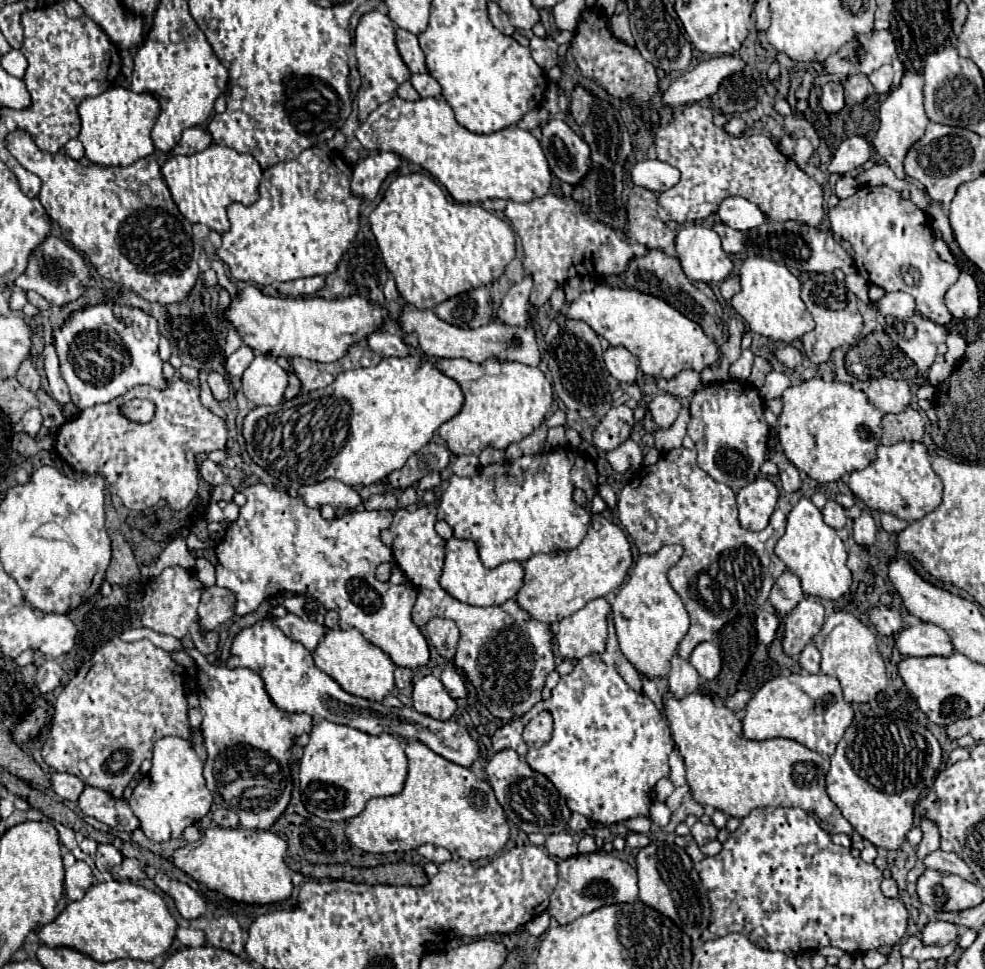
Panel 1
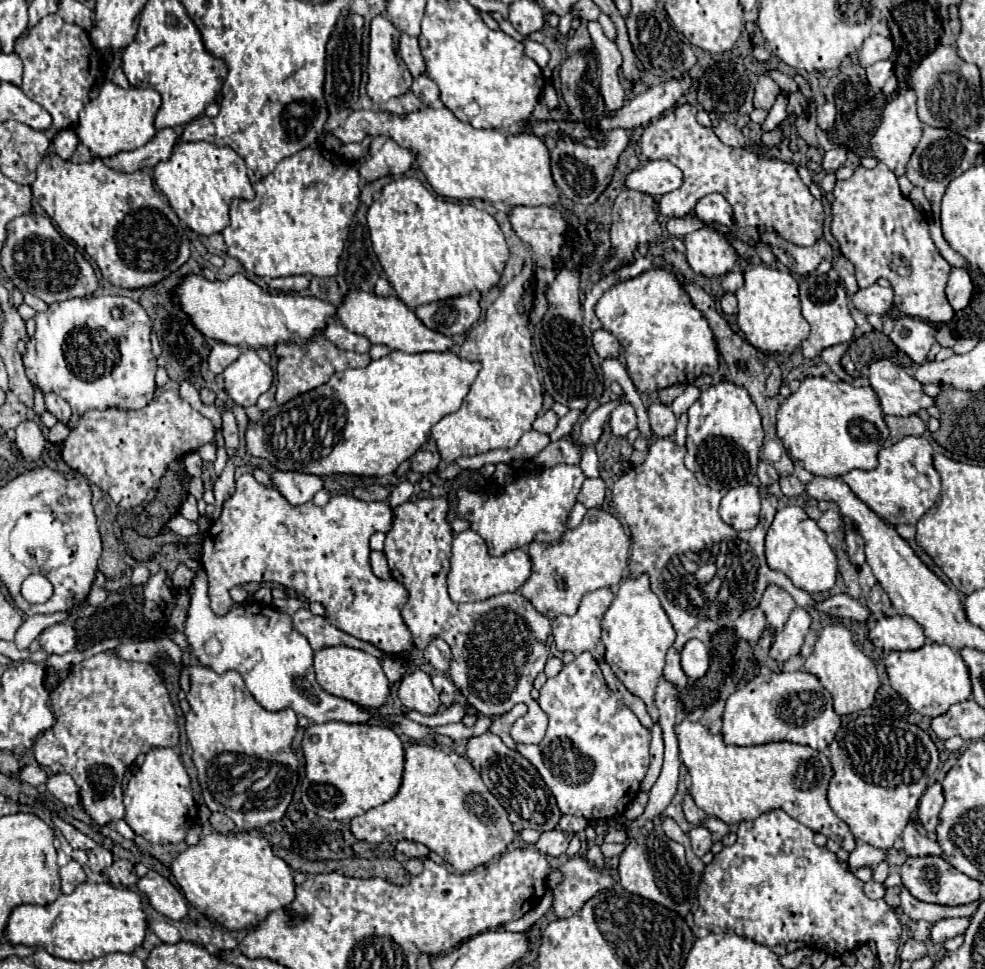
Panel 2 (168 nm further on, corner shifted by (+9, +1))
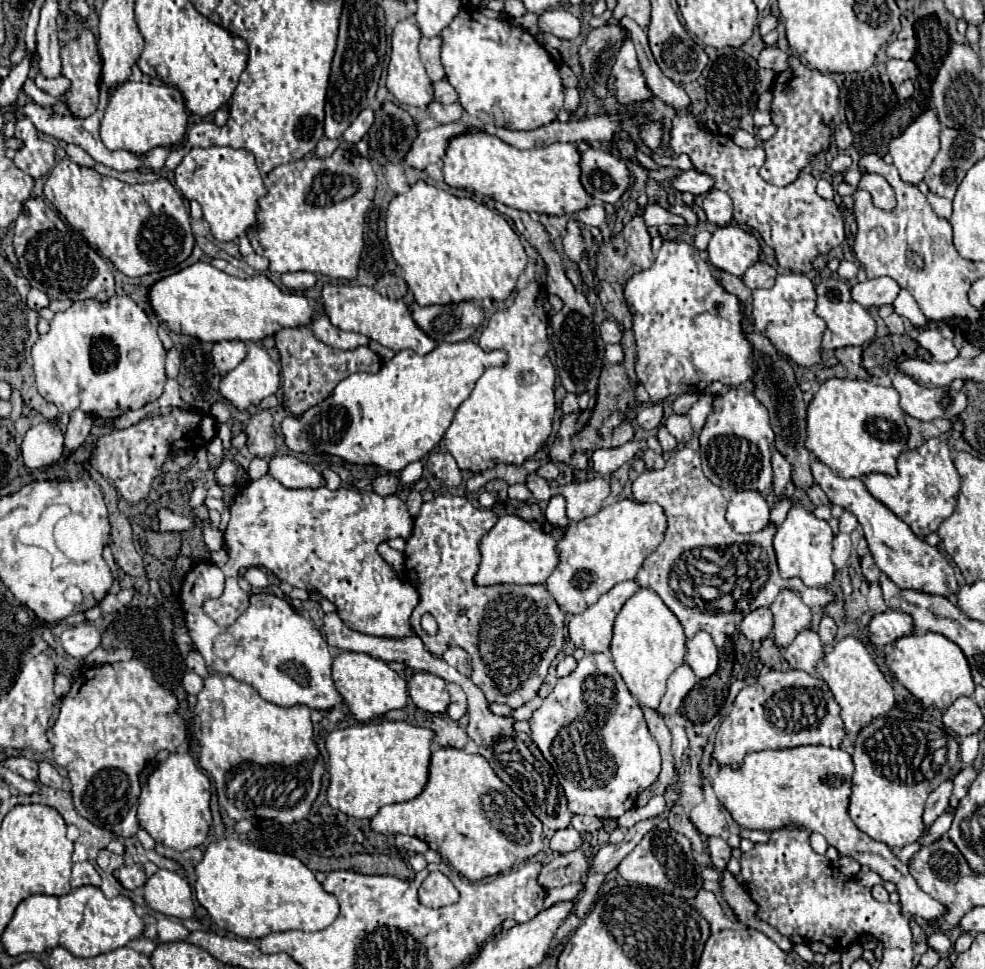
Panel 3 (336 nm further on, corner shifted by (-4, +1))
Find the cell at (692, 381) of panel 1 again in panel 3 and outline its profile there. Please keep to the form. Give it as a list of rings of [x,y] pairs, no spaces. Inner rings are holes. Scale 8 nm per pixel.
[[[681,394],[673,402],[673,412],[675,414],[687,414],[687,410],[697,402],[697,394]]]

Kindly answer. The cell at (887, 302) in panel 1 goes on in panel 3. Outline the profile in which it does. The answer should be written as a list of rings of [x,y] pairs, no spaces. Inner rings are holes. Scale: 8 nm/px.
[[[875,278],[875,280],[865,280],[861,284],[855,284],[851,288],[851,296],[855,302],[861,306],[883,306],[883,304],[893,304],[893,300],[899,294],[899,284],[893,278]]]

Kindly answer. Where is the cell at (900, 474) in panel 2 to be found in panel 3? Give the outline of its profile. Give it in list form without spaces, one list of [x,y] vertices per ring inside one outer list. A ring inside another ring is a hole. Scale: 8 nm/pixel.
[[[929,438],[925,440],[919,448],[915,450],[903,450],[897,458],[897,470],[899,474],[893,478],[893,476],[887,476],[887,474],[867,474],[863,478],[867,490],[879,500],[883,502],[889,510],[893,510],[903,522],[907,522],[911,526],[911,530],[915,532],[915,536],[919,538],[925,538],[929,532],[935,532],[939,528],[939,524],[949,518],[955,510],[955,504],[957,504],[957,494],[959,494],[959,474],[953,466],[953,460],[949,456],[949,448],[947,448],[947,442],[943,442],[941,438]]]

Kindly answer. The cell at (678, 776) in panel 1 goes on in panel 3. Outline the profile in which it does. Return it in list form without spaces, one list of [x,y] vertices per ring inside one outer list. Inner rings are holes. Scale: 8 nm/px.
[[[639,588],[621,608],[615,618],[611,654],[613,664],[623,676],[629,692],[635,700],[645,706],[659,706],[665,696],[665,684],[671,672],[683,662],[685,650],[685,632],[681,622],[673,612],[665,606],[665,602],[651,588]]]

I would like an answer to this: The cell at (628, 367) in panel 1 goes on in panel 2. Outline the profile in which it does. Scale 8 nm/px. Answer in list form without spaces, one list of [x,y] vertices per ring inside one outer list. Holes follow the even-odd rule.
[[[604,328],[596,330],[594,336],[592,336],[592,342],[594,342],[594,350],[598,352],[600,358],[608,358],[608,356],[618,356],[618,340]]]

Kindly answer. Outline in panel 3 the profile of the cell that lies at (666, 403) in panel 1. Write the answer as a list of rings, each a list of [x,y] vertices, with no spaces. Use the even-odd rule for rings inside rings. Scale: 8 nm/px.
[[[671,414],[667,420],[665,420],[665,428],[675,436],[677,442],[689,442],[691,440],[691,424],[689,424],[689,418],[687,416],[679,416],[679,414]]]

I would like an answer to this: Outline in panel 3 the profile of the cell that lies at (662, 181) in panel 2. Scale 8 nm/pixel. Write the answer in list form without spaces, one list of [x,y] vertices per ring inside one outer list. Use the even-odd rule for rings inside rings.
[[[685,170],[671,178],[671,184],[677,192],[691,192],[691,194],[707,194],[713,186],[713,178],[705,176],[697,170]]]

